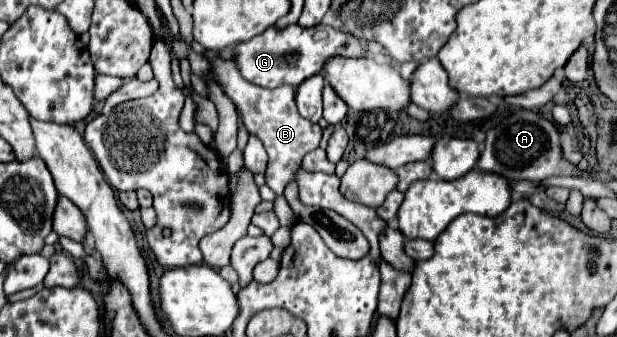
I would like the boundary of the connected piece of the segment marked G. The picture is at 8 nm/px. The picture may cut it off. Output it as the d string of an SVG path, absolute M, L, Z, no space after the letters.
M275 25L255 35L249 41L241 41L233 47L233 63L239 69L239 73L245 77L245 81L251 81L259 87L279 87L279 85L299 85L305 77L311 77L315 73L321 73L323 61L327 57L361 57L365 55L365 47L355 39L349 37L343 31L337 31L333 27L315 25L315 27L301 27L301 25L287 25L285 29L277 29Z

